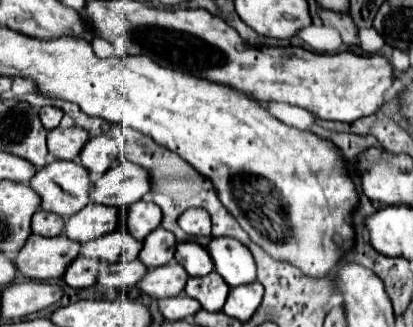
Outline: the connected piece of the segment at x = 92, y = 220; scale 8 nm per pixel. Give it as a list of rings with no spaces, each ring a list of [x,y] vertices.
[[[90,203],[66,221],[64,235],[72,241],[86,243],[120,227],[122,227],[122,209]]]

